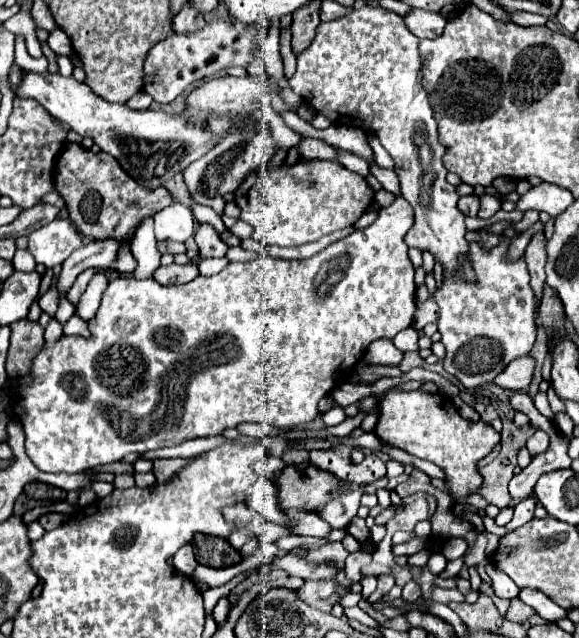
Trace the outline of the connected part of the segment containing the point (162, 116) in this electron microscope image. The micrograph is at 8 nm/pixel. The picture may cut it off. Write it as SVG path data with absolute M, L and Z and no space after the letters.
M24 71L20 83L16 85L16 97L36 99L50 115L54 115L56 119L66 123L72 131L76 131L82 137L92 137L94 143L104 153L110 153L120 163L120 167L134 181L144 185L146 189L162 187L168 179L172 179L176 173L184 171L192 161L196 161L198 157L206 155L206 151L212 149L214 143L218 143L218 141L210 141L210 137L206 137L206 133L202 133L202 129L190 129L186 125L186 117L184 115L168 115L164 111L150 111L150 109L146 109L146 111L132 111L132 109L126 109L126 105L108 103L102 97L98 97L86 83L78 83L74 77L62 77L60 73Z

